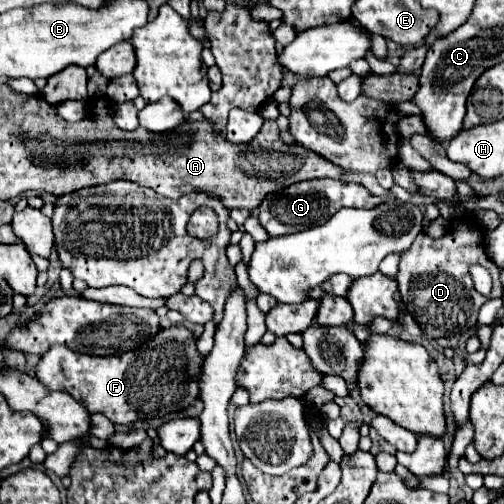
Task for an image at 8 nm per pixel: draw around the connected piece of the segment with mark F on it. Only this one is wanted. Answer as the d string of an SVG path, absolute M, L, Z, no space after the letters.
M185 326L161 328L145 346L125 354L87 356L55 344L37 364L37 380L51 388L69 392L91 414L105 414L113 424L163 418L187 410L199 398L199 380L205 356L197 350L197 336Z

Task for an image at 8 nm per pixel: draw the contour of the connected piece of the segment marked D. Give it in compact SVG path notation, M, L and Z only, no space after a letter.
M467 220L453 222L453 230L439 240L433 240L427 234L419 234L413 246L401 252L399 274L397 274L399 292L405 300L407 312L415 318L423 334L427 334L429 338L449 338L477 326L479 308L489 298L481 296L473 288L469 276L471 264L481 264L491 272L493 290L489 298L503 296L503 286L499 282L499 268L489 260L483 248L483 232Z

